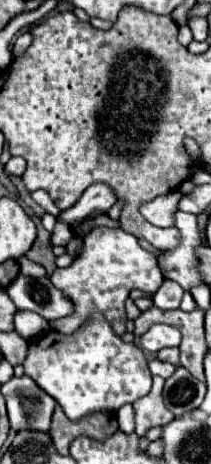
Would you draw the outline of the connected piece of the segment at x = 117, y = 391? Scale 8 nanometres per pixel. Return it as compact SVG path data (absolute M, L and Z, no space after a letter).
M94 311L88 317L90 319L86 319L86 323L82 323L72 335L48 331L30 343L26 361L22 363L24 373L32 377L42 391L56 399L70 421L80 421L96 411L116 413L122 405L148 395L152 387L152 375L144 351L134 343L122 341L100 311Z

